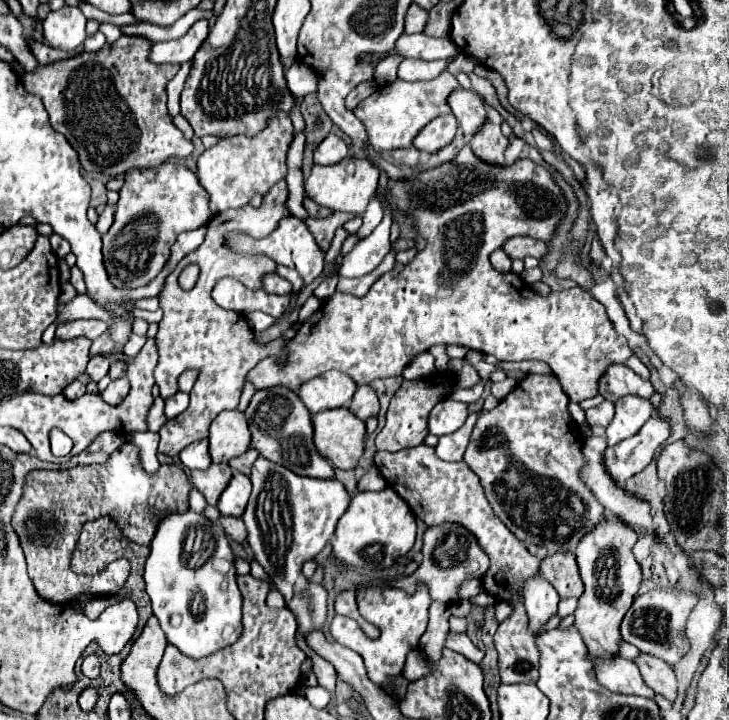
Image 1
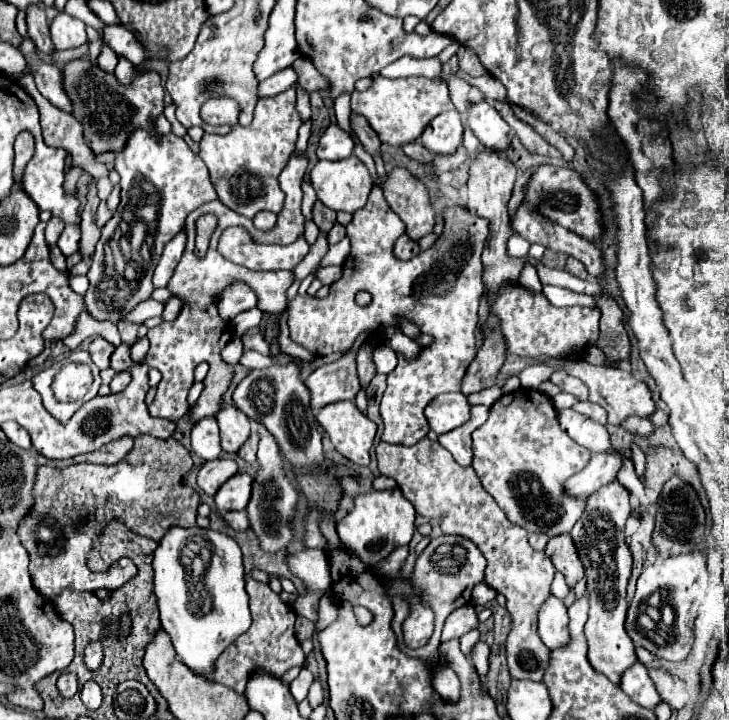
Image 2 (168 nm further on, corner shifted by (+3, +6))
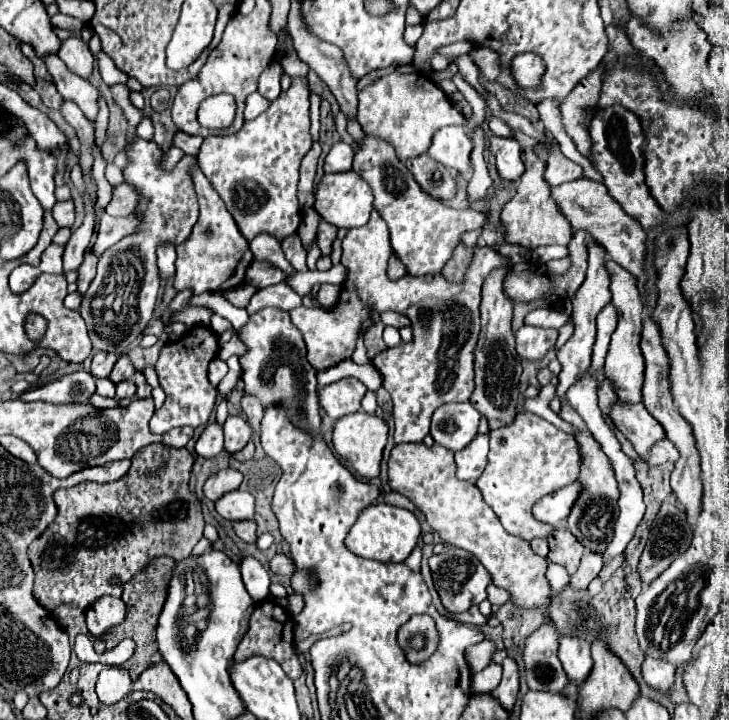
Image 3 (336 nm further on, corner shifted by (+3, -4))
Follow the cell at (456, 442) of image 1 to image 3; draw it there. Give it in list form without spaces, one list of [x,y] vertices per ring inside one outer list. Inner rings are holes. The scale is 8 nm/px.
[[[478,434],[474,442],[470,442],[464,450],[456,452],[456,464],[458,464],[458,478],[476,482],[486,468],[488,462],[488,436]]]

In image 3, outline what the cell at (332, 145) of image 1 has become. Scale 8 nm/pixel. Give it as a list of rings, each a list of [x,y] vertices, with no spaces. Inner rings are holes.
[[[338,142],[332,146],[324,160],[324,172],[348,172],[352,170],[354,148],[346,142]]]

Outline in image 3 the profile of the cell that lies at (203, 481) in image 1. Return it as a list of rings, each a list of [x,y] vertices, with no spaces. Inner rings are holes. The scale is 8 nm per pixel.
[[[226,468],[226,470],[220,470],[218,474],[214,474],[214,476],[210,476],[206,480],[204,494],[206,494],[206,498],[210,498],[210,500],[216,502],[226,492],[236,490],[240,486],[240,482],[242,482],[242,472],[238,472],[234,468]]]

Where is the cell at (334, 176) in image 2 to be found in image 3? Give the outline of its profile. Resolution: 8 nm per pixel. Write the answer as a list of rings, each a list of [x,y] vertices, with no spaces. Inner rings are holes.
[[[356,172],[324,174],[316,188],[316,212],[330,224],[338,228],[360,228],[368,222],[372,212],[372,190]]]

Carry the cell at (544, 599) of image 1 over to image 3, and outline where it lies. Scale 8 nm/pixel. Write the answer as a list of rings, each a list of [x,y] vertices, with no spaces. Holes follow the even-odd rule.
[[[560,636],[558,658],[568,678],[580,688],[582,682],[586,682],[586,674],[590,674],[590,666],[594,664],[594,660],[590,658],[590,644],[580,638]]]

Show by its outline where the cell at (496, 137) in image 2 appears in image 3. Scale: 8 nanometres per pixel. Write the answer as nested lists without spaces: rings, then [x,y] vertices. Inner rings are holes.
[[[494,136],[490,140],[490,150],[496,154],[496,168],[500,178],[506,182],[516,182],[524,172],[520,144],[516,140]]]

